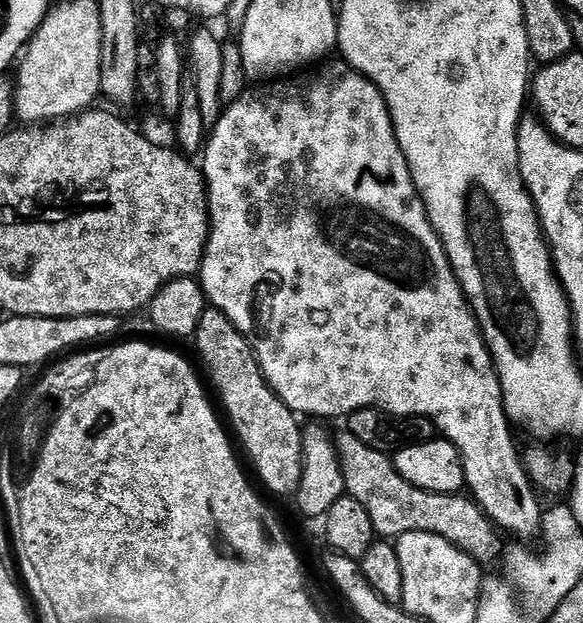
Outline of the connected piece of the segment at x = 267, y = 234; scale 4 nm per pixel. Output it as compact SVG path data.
M339 63L317 69L310 71L315 73L310 73L307 77L294 75L289 79L259 84L262 85L259 89L250 89L243 97L236 98L230 106L227 104L219 120L212 125L212 132L200 157L200 168L208 194L210 222L210 235L206 239L206 254L202 257L200 270L202 292L205 293L207 302L213 308L219 309L250 342L250 348L254 350L262 369L262 376L266 378L274 394L296 415L310 417L306 419L346 419L355 409L377 407L394 414L395 417L431 418L437 425L439 434L458 448L466 472L465 488L495 526L503 534L511 533L522 541L530 541L533 537L541 538L544 505L538 502L539 494L534 488L534 482L526 474L520 449L518 453L514 446L514 437L510 434L512 422L506 416L506 408L502 402L502 384L498 371L494 368L494 359L490 356L490 346L482 335L482 327L478 324L470 302L466 300L458 276L454 274L446 248L426 213L426 204L414 185L410 164L406 162L394 134L394 124L386 100L382 98L378 88L364 74L357 73L351 65Z

